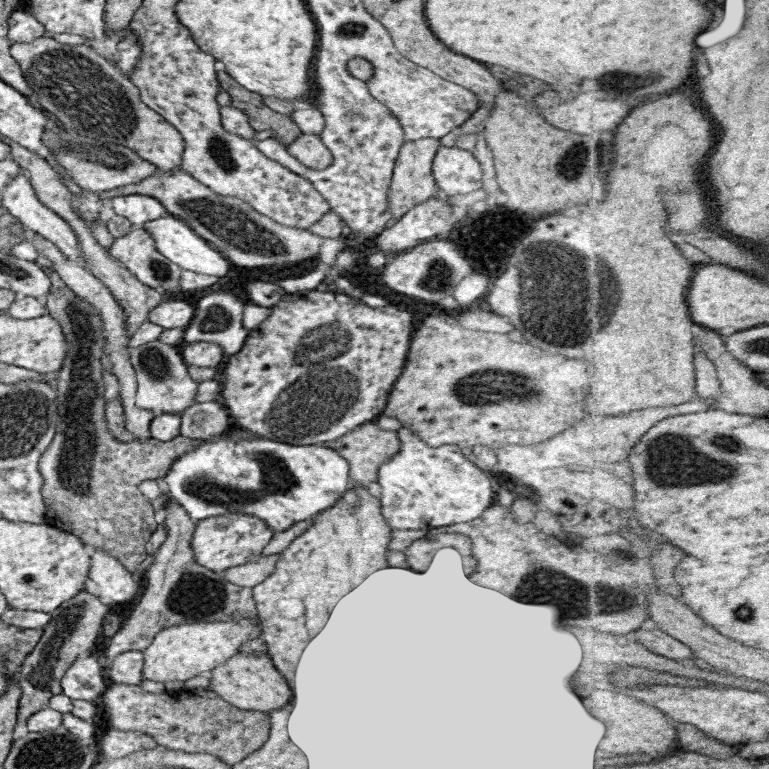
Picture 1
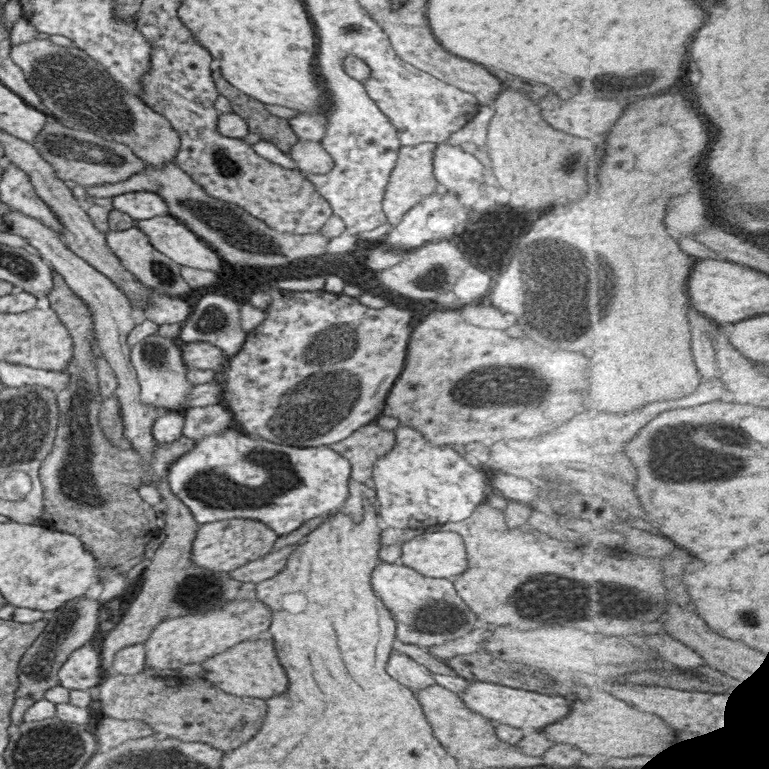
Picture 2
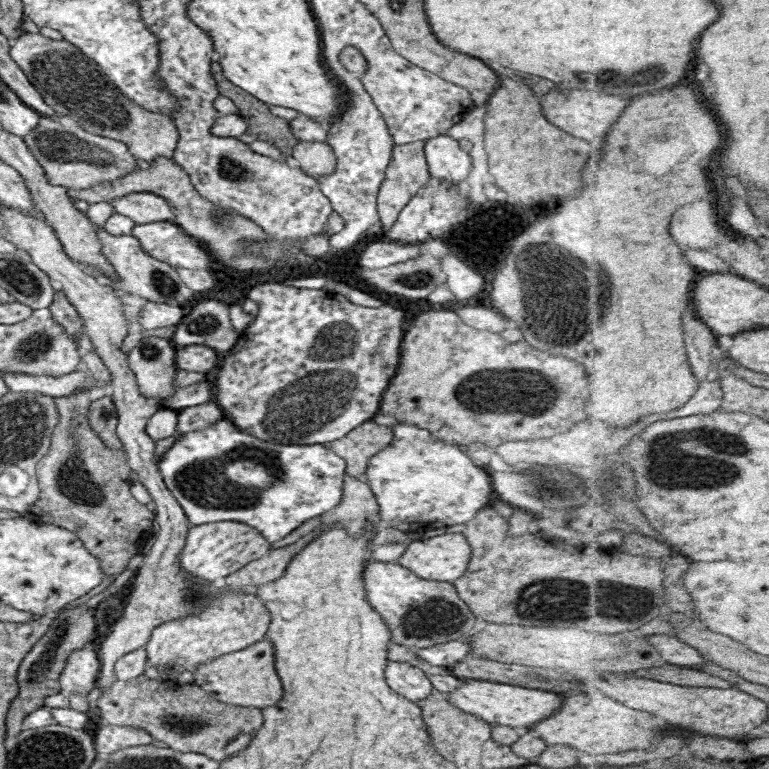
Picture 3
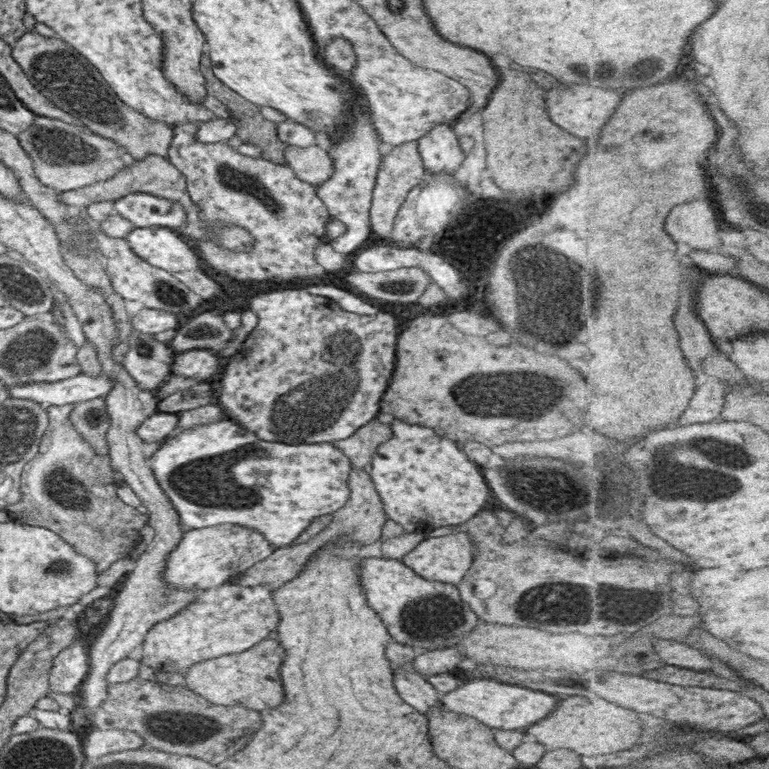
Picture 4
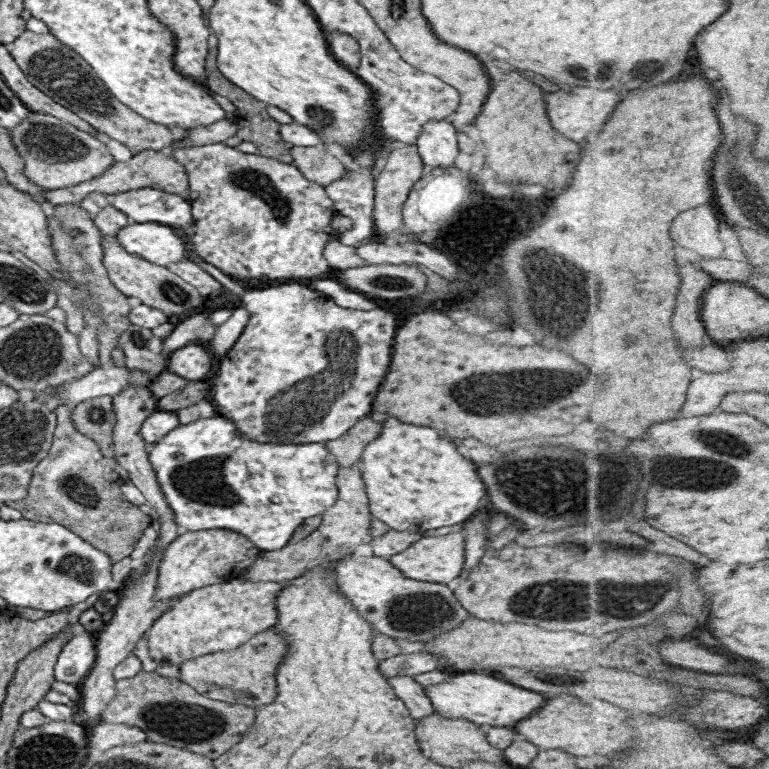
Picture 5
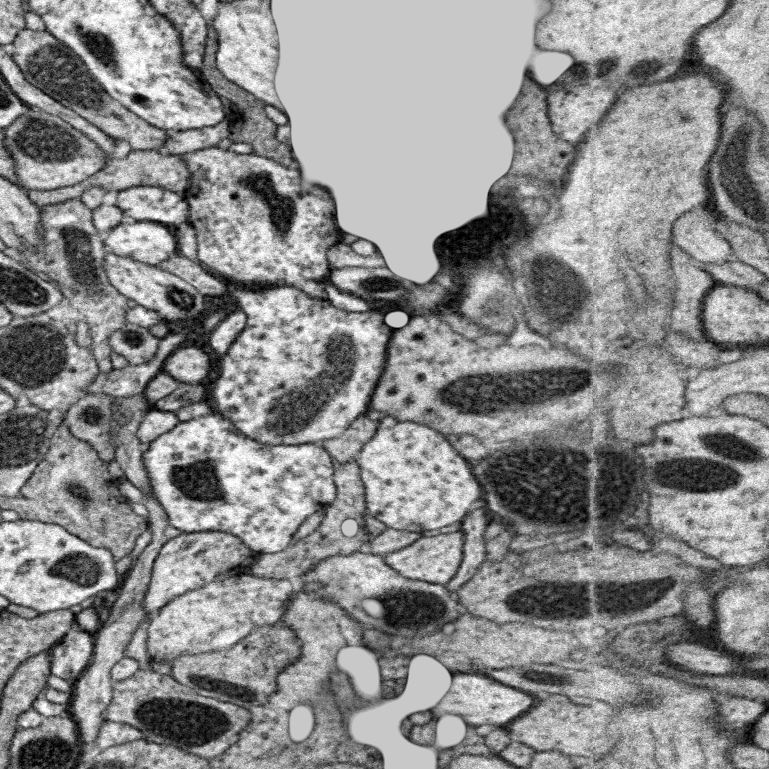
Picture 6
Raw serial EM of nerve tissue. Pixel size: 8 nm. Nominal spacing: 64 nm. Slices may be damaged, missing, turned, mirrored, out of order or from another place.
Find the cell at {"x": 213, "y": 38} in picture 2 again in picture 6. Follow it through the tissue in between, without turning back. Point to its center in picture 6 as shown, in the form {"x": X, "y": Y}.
{"x": 271, "y": 46}

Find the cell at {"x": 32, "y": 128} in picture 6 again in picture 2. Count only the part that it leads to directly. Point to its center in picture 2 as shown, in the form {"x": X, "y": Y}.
{"x": 80, "y": 158}

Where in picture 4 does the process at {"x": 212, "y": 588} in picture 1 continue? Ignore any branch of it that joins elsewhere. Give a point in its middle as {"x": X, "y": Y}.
{"x": 143, "y": 602}

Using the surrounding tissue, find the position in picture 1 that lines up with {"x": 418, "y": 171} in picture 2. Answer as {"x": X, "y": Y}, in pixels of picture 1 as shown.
{"x": 415, "y": 168}

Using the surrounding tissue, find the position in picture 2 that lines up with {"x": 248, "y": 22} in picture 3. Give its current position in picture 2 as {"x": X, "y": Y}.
{"x": 245, "y": 24}

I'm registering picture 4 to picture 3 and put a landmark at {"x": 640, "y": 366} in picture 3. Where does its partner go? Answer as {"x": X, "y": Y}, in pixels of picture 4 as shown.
{"x": 639, "y": 370}

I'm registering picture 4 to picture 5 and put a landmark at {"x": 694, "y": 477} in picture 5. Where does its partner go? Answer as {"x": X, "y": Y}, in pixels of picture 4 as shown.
{"x": 696, "y": 488}

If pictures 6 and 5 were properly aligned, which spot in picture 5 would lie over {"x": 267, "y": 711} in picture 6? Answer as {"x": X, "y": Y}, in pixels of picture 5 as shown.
{"x": 267, "y": 711}

